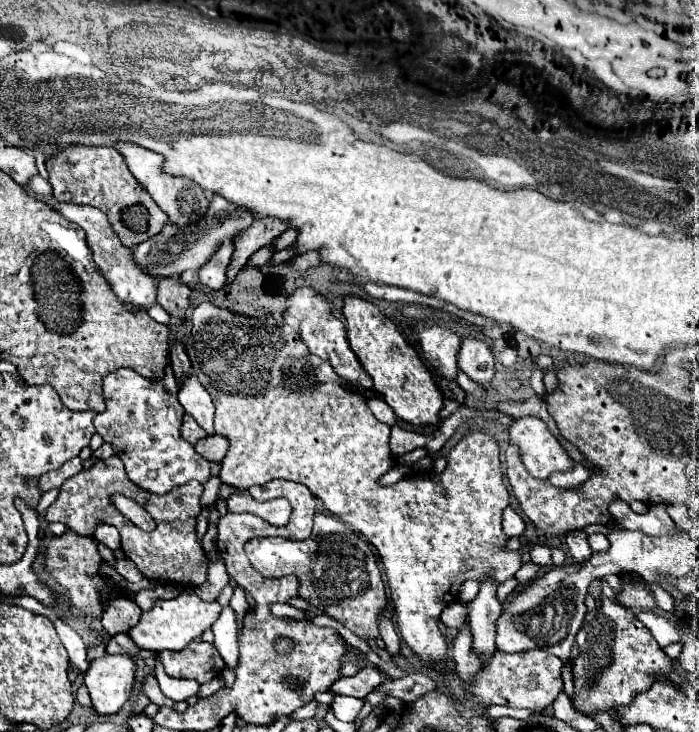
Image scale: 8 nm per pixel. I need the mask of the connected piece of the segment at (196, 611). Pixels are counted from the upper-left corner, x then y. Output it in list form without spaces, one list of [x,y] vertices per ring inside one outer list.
[[[186,588],[180,596],[172,600],[158,600],[152,610],[142,612],[140,622],[128,632],[128,636],[140,650],[182,650],[214,624],[220,610],[222,608],[218,602],[204,602],[194,594],[192,588]]]

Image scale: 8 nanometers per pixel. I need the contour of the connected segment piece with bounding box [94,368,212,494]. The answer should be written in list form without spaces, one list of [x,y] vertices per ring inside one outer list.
[[[122,368],[104,378],[102,390],[106,410],[94,418],[94,426],[104,442],[112,444],[132,482],[148,492],[166,494],[172,486],[186,484],[188,480],[198,480],[200,484],[210,480],[210,462],[180,438],[184,408],[176,398],[168,396],[162,382],[150,382],[132,368]]]

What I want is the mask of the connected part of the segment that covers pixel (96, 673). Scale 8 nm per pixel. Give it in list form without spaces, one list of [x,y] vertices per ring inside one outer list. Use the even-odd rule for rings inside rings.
[[[104,654],[92,660],[84,684],[98,714],[116,714],[126,704],[134,688],[136,658],[134,654]]]

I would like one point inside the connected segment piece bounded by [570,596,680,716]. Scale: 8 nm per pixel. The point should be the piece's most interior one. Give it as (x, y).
(618, 659)

